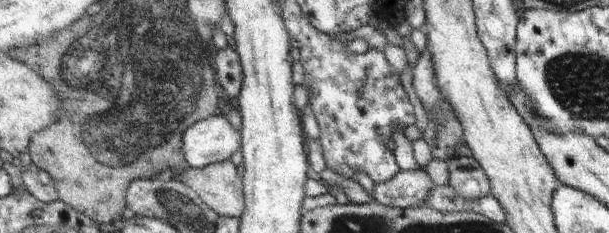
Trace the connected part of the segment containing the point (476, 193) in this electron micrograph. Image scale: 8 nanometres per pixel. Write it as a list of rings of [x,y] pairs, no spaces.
[[[454,155],[445,161],[448,165],[450,189],[464,201],[480,199],[490,193],[490,187],[482,167],[474,159]]]

